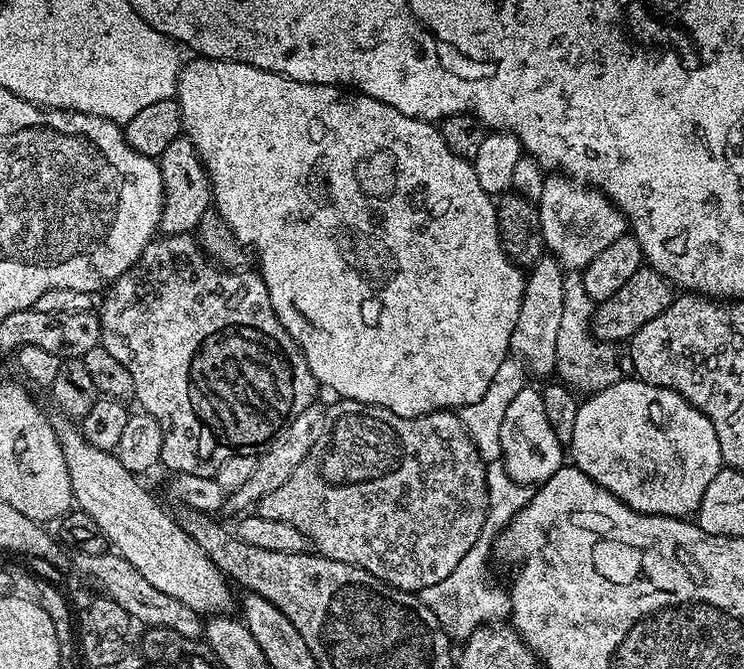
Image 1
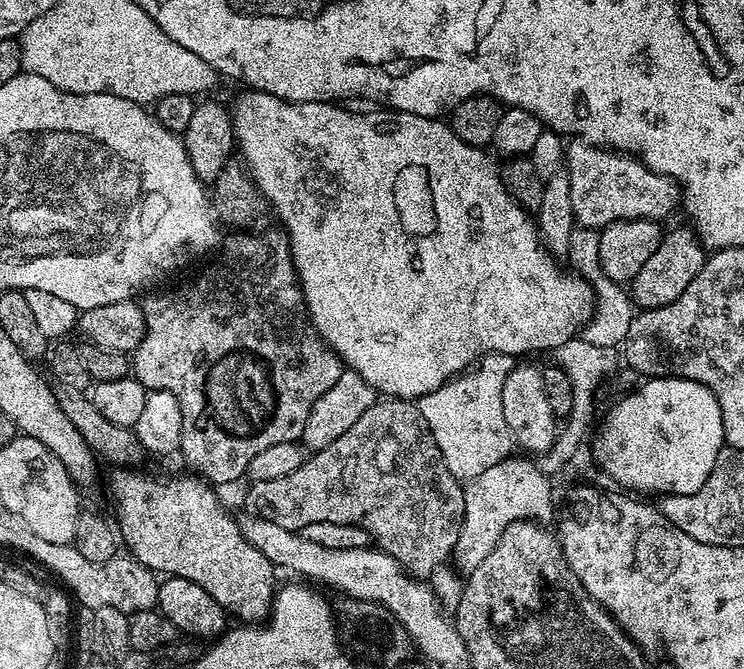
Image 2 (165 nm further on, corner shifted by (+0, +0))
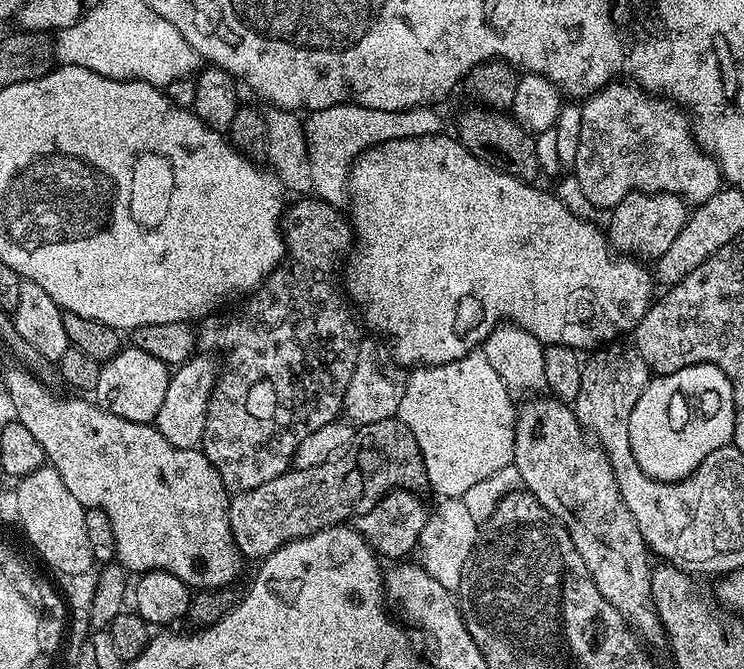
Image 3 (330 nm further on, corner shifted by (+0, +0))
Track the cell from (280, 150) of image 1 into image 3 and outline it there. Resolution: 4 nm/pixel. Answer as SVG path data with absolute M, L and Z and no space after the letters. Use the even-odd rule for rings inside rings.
M444 135L388 140L366 149L353 161L350 169L350 223L354 233L354 250L347 253L348 265L345 268L343 265L342 268L342 284L349 301L358 309L363 323L388 336L392 343L393 358L398 363L410 364L409 366L454 362L462 359L468 352L479 349L484 339L501 322L511 322L519 328L525 328L543 345L561 344L577 350L595 349L605 342L620 338L623 332L635 333L638 322L654 299L653 273L649 269L647 272L644 269L647 267L639 259L627 254L617 254L608 243L605 229L601 225L583 220L578 214L570 214L570 210L566 210L566 206L562 206L562 202L551 191L543 192L542 189L535 188L535 183L519 180L490 166L485 160L479 160L472 149L462 146L455 135Z

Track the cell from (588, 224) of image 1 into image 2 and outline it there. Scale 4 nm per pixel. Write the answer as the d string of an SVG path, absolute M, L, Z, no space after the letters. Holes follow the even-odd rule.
M572 138L566 144L566 171L570 178L570 199L574 205L576 222L582 228L602 229L619 220L654 220L664 222L675 208L682 204L680 185L671 176L663 176L644 165L644 161L632 154L613 152L611 148L599 148L587 140Z

